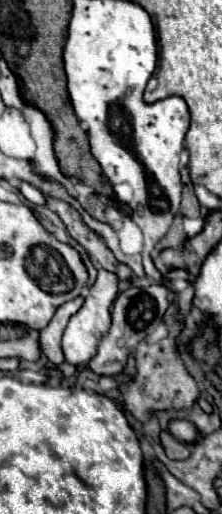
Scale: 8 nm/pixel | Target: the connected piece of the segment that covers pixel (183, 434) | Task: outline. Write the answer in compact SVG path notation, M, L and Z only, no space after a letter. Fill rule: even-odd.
M172 421L170 423L170 433L182 443L188 443L188 441L192 441L196 437L196 429L188 421Z

